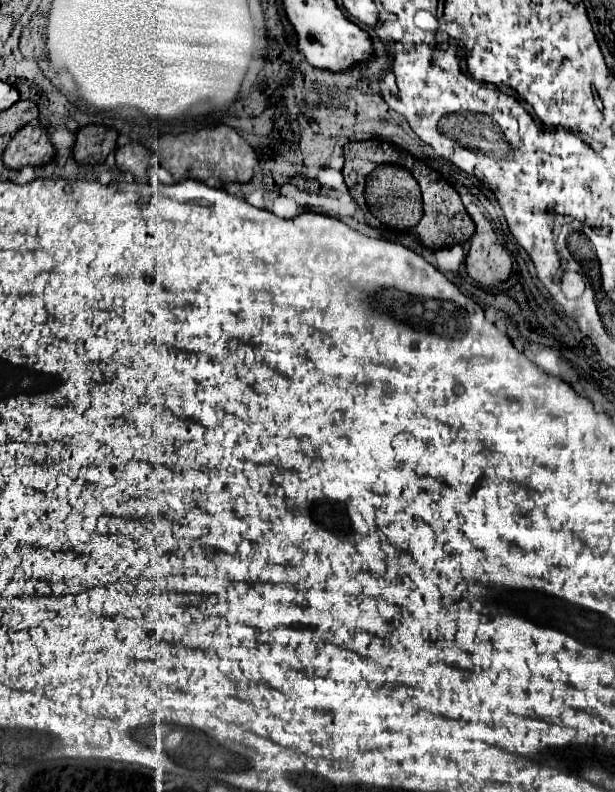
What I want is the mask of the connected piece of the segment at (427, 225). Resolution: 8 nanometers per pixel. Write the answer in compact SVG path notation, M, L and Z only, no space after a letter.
M417 165L417 169L413 171L415 179L421 183L421 191L423 191L423 203L425 203L425 213L423 219L419 221L419 225L415 225L415 233L419 235L419 239L429 245L429 247L447 247L447 245L455 245L461 241L467 241L471 237L471 227L475 231L475 225L471 223L469 215L463 211L463 203L459 203L459 195L451 185L445 185L445 179L439 179L429 167Z

